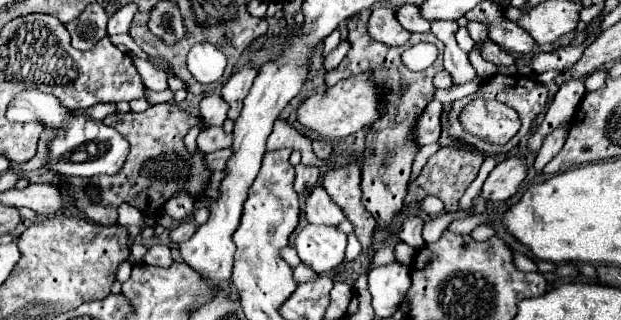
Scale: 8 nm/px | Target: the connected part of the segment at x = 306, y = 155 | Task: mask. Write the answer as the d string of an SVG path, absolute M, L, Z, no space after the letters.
M283 120L275 122L275 128L271 132L271 136L267 138L267 150L281 150L281 148L291 148L291 150L299 150L301 152L301 162L303 164L317 164L319 168L327 168L331 166L331 162L319 160L313 150L311 150L311 140L303 134L299 134L293 126L289 126Z

